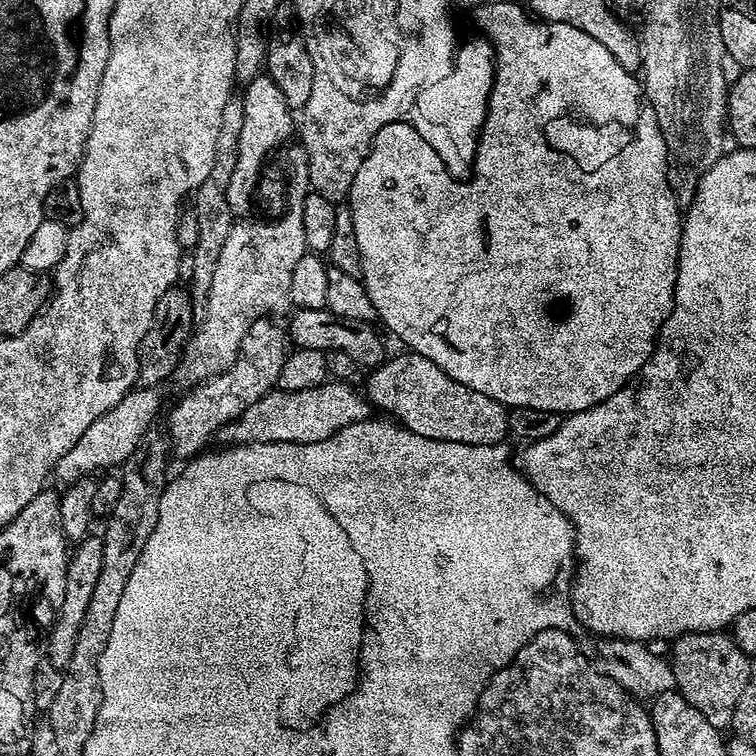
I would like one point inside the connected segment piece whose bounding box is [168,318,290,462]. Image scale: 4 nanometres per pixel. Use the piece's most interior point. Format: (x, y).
(195, 420)

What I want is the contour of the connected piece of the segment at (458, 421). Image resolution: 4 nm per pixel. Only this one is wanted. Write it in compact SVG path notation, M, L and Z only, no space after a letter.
M411 350L401 353L401 356L389 355L384 363L371 369L366 387L367 399L386 411L383 413L400 427L422 434L422 438L442 442L504 444L509 439L509 409L502 402L479 390L470 390L470 386L462 386L462 382L454 382L446 370L434 366L430 358L422 358L422 354Z

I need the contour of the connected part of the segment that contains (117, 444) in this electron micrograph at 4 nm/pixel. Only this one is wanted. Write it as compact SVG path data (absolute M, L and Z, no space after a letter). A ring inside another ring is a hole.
M137 386L127 392L102 418L94 418L89 428L82 433L82 438L62 454L62 458L56 463L54 469L55 479L65 480L65 485L75 484L81 476L99 473L99 468L112 470L123 464L125 460L134 455L141 447L140 439L148 432L148 427L156 420L160 412L160 396L156 388ZM114 467L114 468L112 468Z

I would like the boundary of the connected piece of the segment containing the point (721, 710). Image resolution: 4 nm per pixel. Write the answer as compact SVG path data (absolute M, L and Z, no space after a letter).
M724 630L688 632L684 636L675 637L671 641L670 647L673 648L670 667L676 683L675 691L680 692L682 698L686 698L686 702L690 702L690 706L694 706L694 710L698 710L698 714L702 714L702 718L706 718L706 722L710 722L710 726L721 730L727 729L734 718L738 698L742 698L742 690L746 690L746 682L750 682L750 670L754 664L753 661L748 661L751 660L749 653L743 652L733 641L731 635Z

